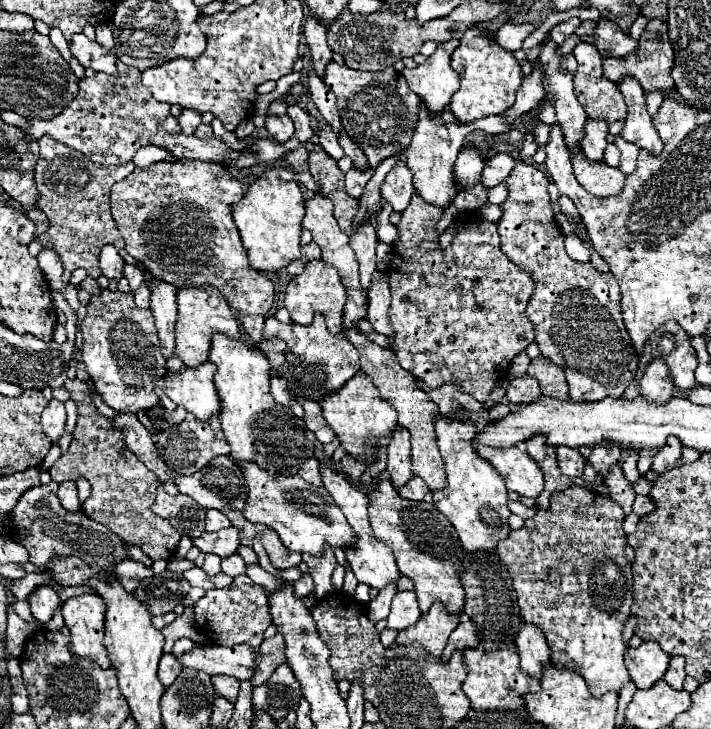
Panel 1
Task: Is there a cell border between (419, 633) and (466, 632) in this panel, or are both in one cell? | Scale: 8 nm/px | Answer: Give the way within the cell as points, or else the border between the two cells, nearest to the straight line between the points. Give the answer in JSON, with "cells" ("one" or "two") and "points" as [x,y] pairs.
{"cells":"two","points":[[441,658],[444,648],[448,643],[448,638],[450,637],[450,634],[452,634],[452,632],[456,630],[456,628],[461,624],[463,618]]}

